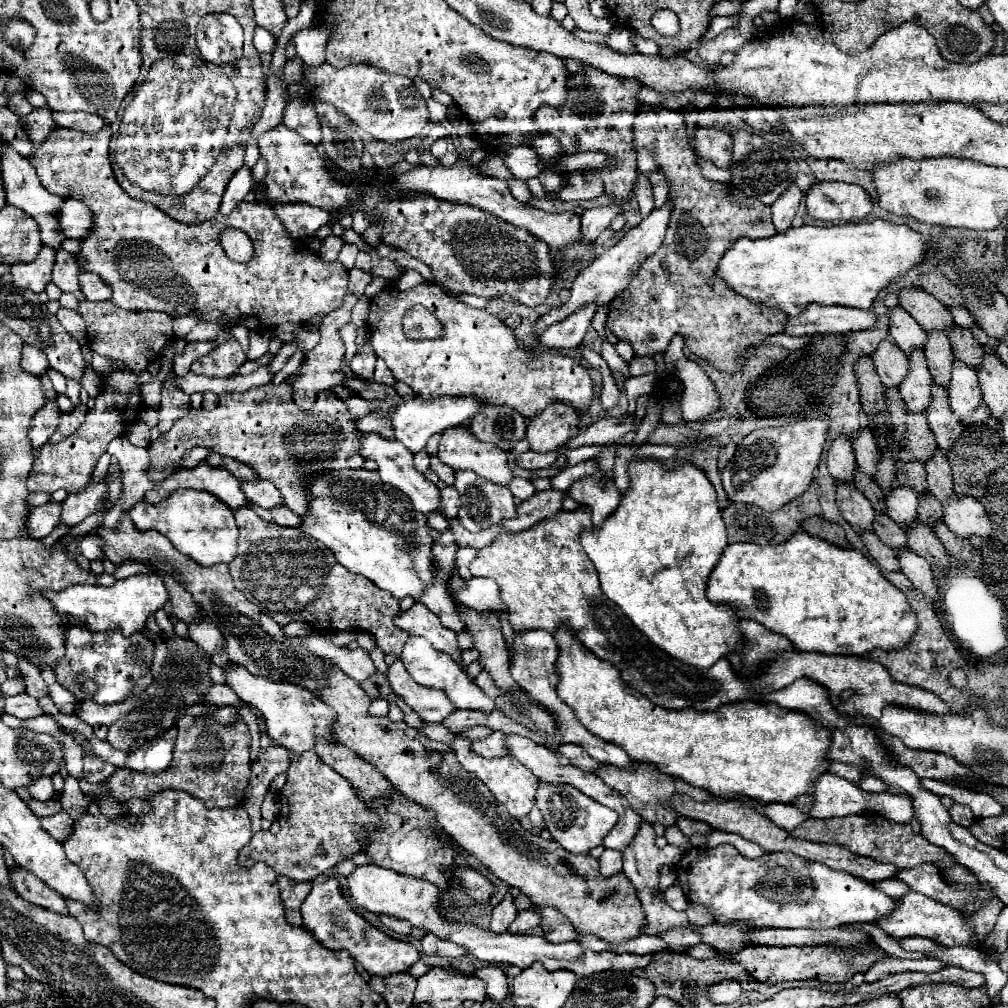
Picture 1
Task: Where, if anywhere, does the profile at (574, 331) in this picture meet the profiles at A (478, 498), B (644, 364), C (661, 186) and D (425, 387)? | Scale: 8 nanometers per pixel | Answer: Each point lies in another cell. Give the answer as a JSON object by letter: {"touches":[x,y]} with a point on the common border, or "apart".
{"A":"apart","B":"apart","C":"apart","D":{"touches":[551,350]}}

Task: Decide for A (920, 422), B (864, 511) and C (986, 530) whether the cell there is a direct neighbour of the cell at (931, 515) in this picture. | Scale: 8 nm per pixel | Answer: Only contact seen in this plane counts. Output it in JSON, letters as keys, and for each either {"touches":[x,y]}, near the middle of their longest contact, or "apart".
{"A":"apart","B":"apart","C":{"touches":[944,512]}}

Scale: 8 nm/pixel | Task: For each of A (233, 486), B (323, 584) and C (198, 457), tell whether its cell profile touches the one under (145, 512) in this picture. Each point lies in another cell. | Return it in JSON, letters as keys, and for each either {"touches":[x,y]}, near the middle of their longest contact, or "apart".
{"A":{"touches":[193,489]},"B":{"touches":[237,537]},"C":"apart"}

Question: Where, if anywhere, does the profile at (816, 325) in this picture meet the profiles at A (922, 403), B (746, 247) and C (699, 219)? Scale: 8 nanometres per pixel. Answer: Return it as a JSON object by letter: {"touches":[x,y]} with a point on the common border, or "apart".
{"A":"apart","B":{"touches":[830,305]},"C":{"touches":[784,324]}}

